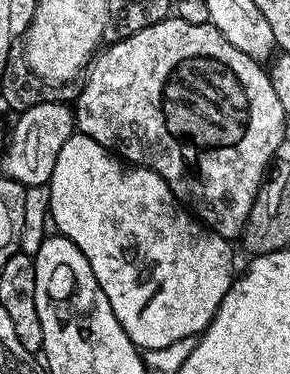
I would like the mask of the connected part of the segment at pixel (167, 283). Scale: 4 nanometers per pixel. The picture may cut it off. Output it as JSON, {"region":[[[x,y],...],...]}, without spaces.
{"region":[[[73,133],[69,140],[60,149],[60,154],[56,158],[55,170],[48,183],[48,214],[52,219],[54,226],[61,237],[72,240],[80,252],[92,264],[92,272],[104,292],[108,296],[108,304],[112,304],[112,312],[116,312],[116,320],[124,328],[124,332],[130,337],[134,345],[143,351],[160,350],[169,351],[172,344],[176,344],[181,338],[194,338],[201,335],[202,331],[209,326],[214,318],[214,313],[220,308],[224,296],[232,289],[232,283],[235,281],[234,275],[234,250],[229,241],[221,238],[216,231],[203,224],[189,209],[183,207],[182,203],[175,198],[174,193],[170,191],[170,186],[160,177],[155,170],[149,170],[147,166],[135,166],[127,164],[123,159],[115,156],[111,151],[106,150],[92,140],[87,134]]]}

